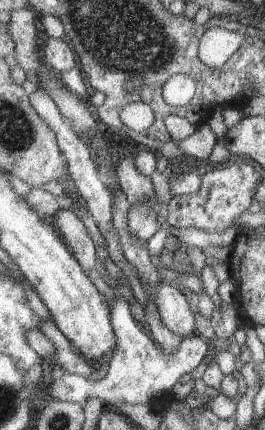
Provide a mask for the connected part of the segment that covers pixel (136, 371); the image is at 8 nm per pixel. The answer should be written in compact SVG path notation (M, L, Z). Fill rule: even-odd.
M121 297L111 302L111 325L117 337L117 347L113 349L109 359L109 369L104 379L93 381L82 375L72 375L57 370L54 375L55 383L48 390L49 399L76 402L85 405L89 399L101 399L105 403L134 403L149 406L153 399L157 399L165 393L174 392L177 381L197 369L205 361L206 353L209 353L207 340L196 335L185 337L179 351L165 353L162 348L150 337L140 323L137 323L131 315L129 301Z

